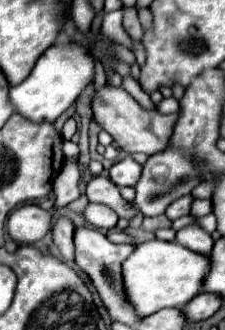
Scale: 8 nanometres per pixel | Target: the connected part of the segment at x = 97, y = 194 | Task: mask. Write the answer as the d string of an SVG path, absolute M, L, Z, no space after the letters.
M96 175L92 177L92 181L86 185L86 195L92 203L104 203L108 205L110 209L114 209L118 213L118 217L126 217L126 219L132 219L134 213L136 213L136 207L134 203L128 203L118 187L104 175Z

